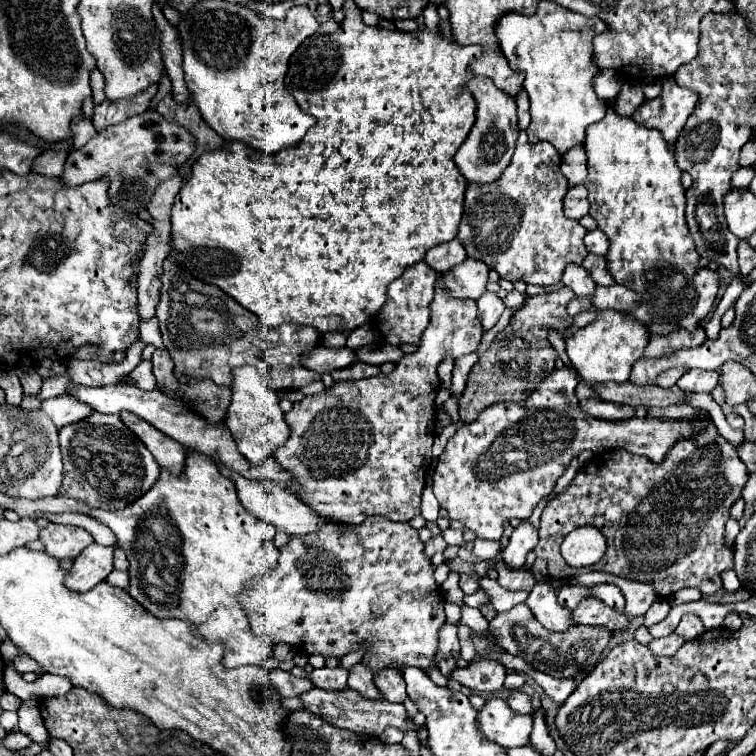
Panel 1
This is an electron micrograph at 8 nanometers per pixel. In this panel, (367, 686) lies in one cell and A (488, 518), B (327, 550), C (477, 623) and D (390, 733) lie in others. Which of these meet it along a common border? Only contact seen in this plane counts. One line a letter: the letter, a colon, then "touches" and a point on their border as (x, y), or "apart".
A: apart
B: touches (369, 667)
C: apart
D: apart

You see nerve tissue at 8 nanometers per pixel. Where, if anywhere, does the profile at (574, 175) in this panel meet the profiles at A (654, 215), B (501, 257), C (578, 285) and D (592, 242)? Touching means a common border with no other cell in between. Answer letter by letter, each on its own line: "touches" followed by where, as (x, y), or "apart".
A: touches (586, 164)
B: touches (562, 172)
C: apart
D: apart

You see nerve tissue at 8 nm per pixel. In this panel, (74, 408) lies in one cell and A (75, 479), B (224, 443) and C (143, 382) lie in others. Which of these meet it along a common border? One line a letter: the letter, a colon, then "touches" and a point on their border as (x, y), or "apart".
A: touches (76, 421)
B: touches (80, 401)
C: apart

